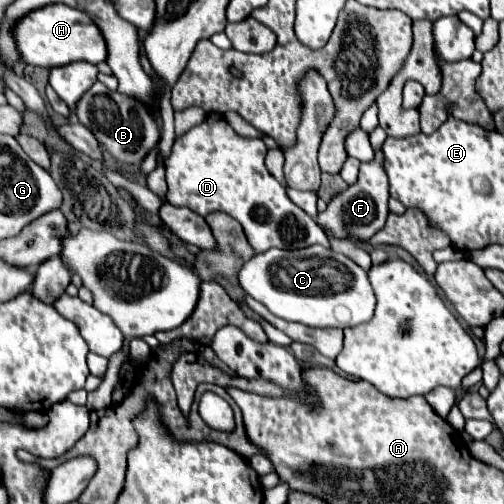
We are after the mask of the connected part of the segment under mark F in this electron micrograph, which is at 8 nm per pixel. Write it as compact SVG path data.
M381 151L375 153L375 161L371 163L361 163L359 167L359 179L357 183L349 185L345 191L335 193L331 201L327 203L327 209L317 215L317 225L325 229L327 233L333 233L339 239L347 241L367 241L371 239L387 219L387 199L389 199L389 185L387 185L387 175L383 171L383 155Z

